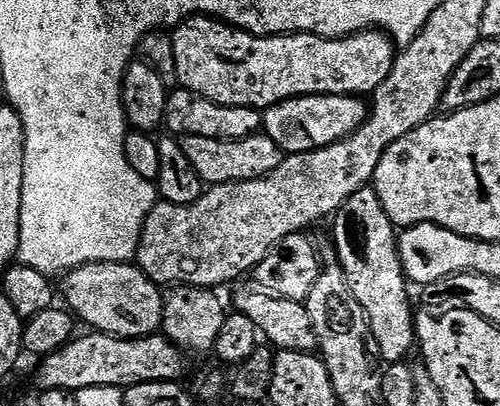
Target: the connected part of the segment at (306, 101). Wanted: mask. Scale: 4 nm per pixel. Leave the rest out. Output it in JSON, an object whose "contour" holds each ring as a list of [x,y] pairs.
{"contour":[[[294,96],[262,113],[261,132],[273,138],[284,154],[312,152],[351,135],[368,111],[368,105],[357,96]]]}

